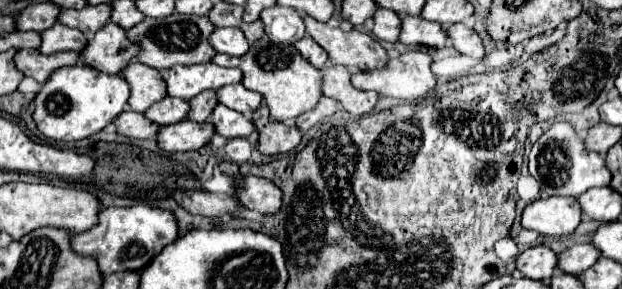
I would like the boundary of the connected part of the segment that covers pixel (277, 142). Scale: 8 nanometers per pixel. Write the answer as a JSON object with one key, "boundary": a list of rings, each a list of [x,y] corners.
{"boundary":[[[261,106],[253,112],[253,124],[259,132],[259,146],[261,154],[281,154],[289,152],[299,146],[303,134],[297,126],[287,126],[283,122],[271,122],[267,114],[267,106]]]}

